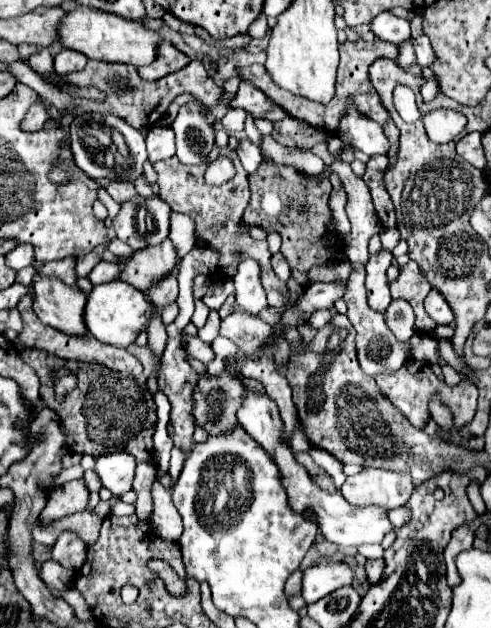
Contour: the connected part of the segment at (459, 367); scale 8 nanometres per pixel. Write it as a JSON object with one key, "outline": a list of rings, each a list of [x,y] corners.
{"outline":[[[449,339],[438,340],[438,349],[441,356],[456,370],[463,379],[468,379],[464,372],[464,364],[460,358],[456,356],[452,350]]]}

